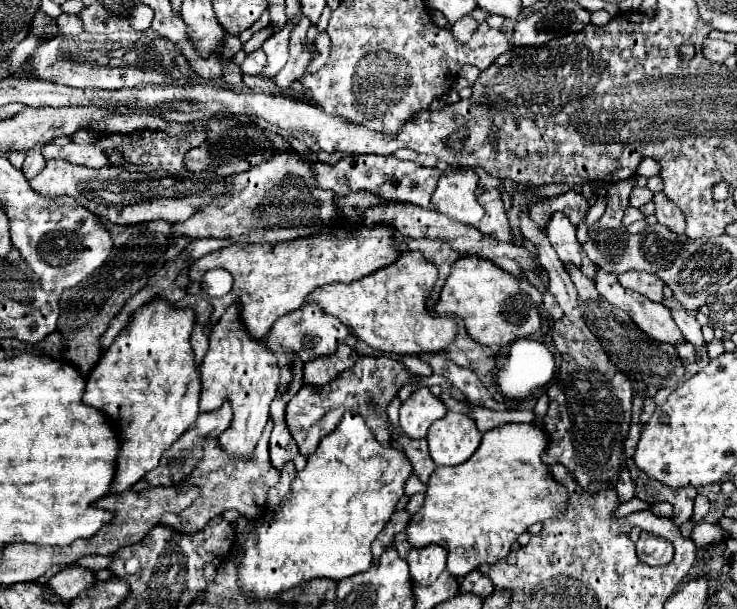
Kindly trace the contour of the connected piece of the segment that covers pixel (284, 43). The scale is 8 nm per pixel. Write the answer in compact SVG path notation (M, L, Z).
M294 17L288 19L286 27L282 31L278 31L276 35L272 35L264 45L264 53L268 57L268 65L264 67L262 75L266 77L274 77L284 65L286 65L286 59L288 59L288 37L290 37L290 31L294 29Z

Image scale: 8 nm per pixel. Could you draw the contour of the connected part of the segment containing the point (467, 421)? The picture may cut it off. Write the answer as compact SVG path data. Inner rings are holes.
M448 411L438 423L430 425L428 447L430 457L436 465L460 465L464 463L480 445L482 433L476 421L464 413Z

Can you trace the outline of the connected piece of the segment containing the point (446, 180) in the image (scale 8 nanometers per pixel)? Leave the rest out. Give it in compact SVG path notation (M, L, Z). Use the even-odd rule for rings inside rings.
M452 165L452 169L438 179L438 187L432 193L432 205L438 213L474 227L484 215L484 209L474 195L476 187L478 175L472 167Z

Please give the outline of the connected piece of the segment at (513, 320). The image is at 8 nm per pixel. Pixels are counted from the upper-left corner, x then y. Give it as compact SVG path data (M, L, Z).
M462 255L454 267L446 285L440 293L440 301L436 305L440 315L458 315L464 319L470 337L488 347L506 347L516 339L530 337L540 331L540 313L526 295L522 297L520 283L514 275L494 267L488 259L478 259L476 255Z

